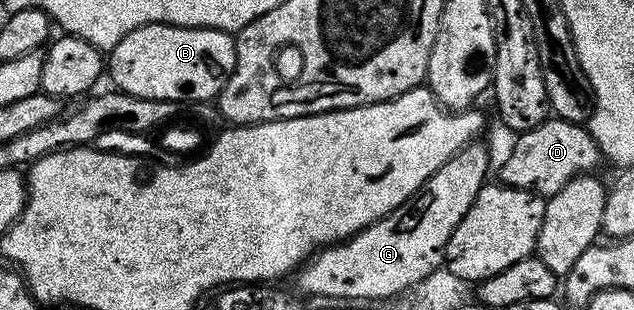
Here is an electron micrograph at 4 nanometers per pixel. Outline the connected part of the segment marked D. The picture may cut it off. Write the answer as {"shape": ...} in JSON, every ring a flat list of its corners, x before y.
{"shape":[[548,117,541,125,518,136,511,156,499,167,498,182,504,187,532,191,535,195,550,197,565,188,579,175,598,172,601,156,597,141,582,123,570,123,558,117]]}

